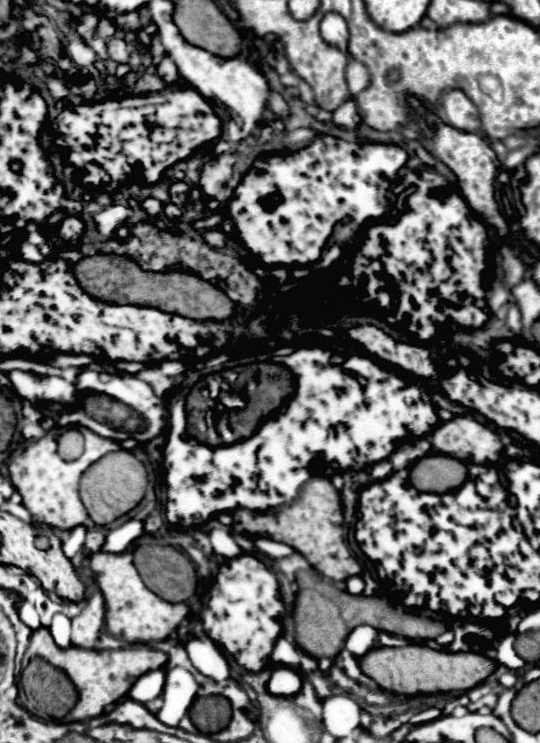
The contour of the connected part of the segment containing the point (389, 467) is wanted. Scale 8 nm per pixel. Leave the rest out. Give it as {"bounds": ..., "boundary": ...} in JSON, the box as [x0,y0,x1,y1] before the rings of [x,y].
{"bounds":[369,460,393,480],"boundary":[[[381,460],[379,464],[373,464],[369,470],[373,480],[383,480],[383,478],[391,476],[391,472],[393,472],[393,464],[389,460]]]}

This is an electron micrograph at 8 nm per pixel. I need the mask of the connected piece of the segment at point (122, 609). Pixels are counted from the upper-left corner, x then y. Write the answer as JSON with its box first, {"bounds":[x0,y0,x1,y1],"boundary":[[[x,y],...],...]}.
{"bounds":[91,552,190,642],"boundary":[[[95,552],[91,554],[91,570],[95,572],[97,586],[105,598],[105,630],[117,638],[127,642],[159,642],[165,640],[179,624],[190,614],[187,603],[171,603],[151,592],[139,572],[133,566],[133,554],[109,554],[109,552]]]}

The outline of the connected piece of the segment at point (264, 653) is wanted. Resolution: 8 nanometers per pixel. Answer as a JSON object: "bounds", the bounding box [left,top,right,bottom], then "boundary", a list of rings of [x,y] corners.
{"bounds":[201,552,285,672],"boundary":[[[243,552],[221,564],[209,602],[201,614],[204,633],[235,656],[241,668],[259,672],[267,666],[275,640],[281,636],[281,614],[285,604],[275,574],[253,554]]]}

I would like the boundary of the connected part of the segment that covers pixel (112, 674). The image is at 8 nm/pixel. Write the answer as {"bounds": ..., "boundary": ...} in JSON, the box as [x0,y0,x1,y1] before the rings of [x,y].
{"bounds":[27,628,167,722],"boundary":[[[39,628],[33,632],[27,654],[41,656],[47,662],[51,662],[53,666],[61,668],[63,672],[67,672],[71,682],[77,686],[79,702],[67,714],[67,718],[65,718],[67,722],[73,722],[73,720],[83,722],[83,720],[101,716],[109,704],[119,702],[121,698],[125,698],[129,694],[131,686],[135,684],[135,680],[139,676],[143,676],[145,672],[151,672],[151,670],[159,670],[167,664],[167,654],[161,650],[149,648],[149,646],[131,646],[131,648],[123,648],[123,650],[89,650],[89,648],[79,648],[79,646],[59,648],[47,628]]]}

